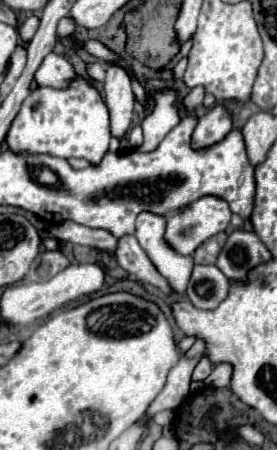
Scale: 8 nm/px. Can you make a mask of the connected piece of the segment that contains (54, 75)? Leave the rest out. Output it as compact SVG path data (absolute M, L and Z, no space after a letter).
M49 53L35 71L37 85L47 85L47 87L65 87L73 77L75 71L71 63L57 53Z

